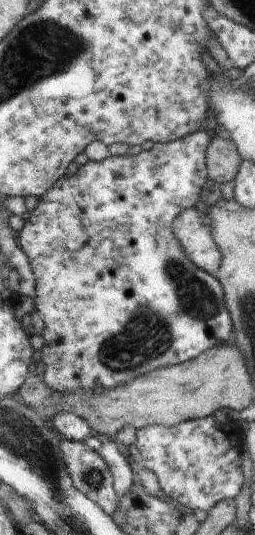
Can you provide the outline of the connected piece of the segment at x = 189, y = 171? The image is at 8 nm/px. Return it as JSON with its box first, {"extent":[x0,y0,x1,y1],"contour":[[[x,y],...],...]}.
{"extent":[16,130,231,397],"contour":[[[204,130],[185,135],[181,139],[169,142],[155,142],[149,151],[141,151],[137,155],[109,156],[105,161],[89,161],[79,166],[79,171],[71,177],[61,178],[50,188],[39,201],[39,205],[29,215],[23,229],[16,233],[20,249],[27,255],[29,265],[36,279],[35,311],[45,322],[45,331],[41,335],[44,339],[40,350],[41,360],[45,364],[45,373],[42,375],[44,385],[58,394],[69,393],[75,397],[83,397],[85,393],[97,393],[107,389],[117,389],[119,385],[129,385],[137,377],[151,373],[155,369],[181,364],[194,359],[213,347],[223,345],[231,337],[231,317],[225,307],[225,295],[221,283],[212,275],[199,269],[193,261],[183,253],[181,243],[173,233],[173,221],[177,215],[189,207],[196,207],[199,201],[201,187],[208,183],[206,167],[206,151],[210,143],[210,135]]]}

